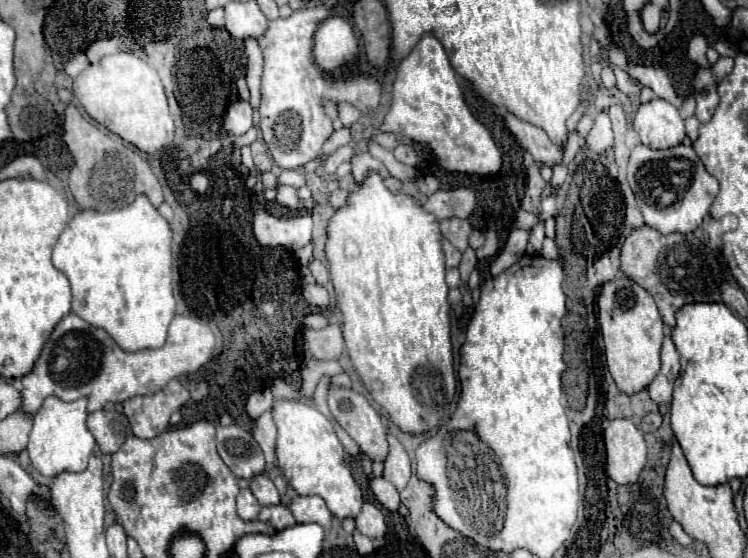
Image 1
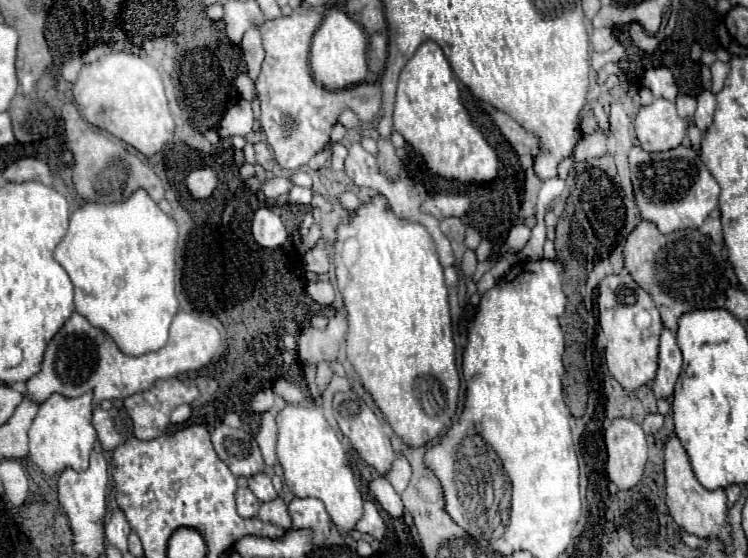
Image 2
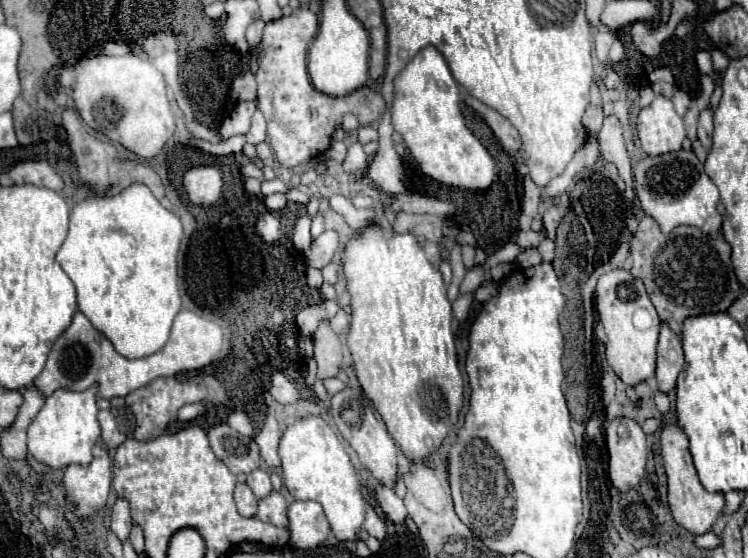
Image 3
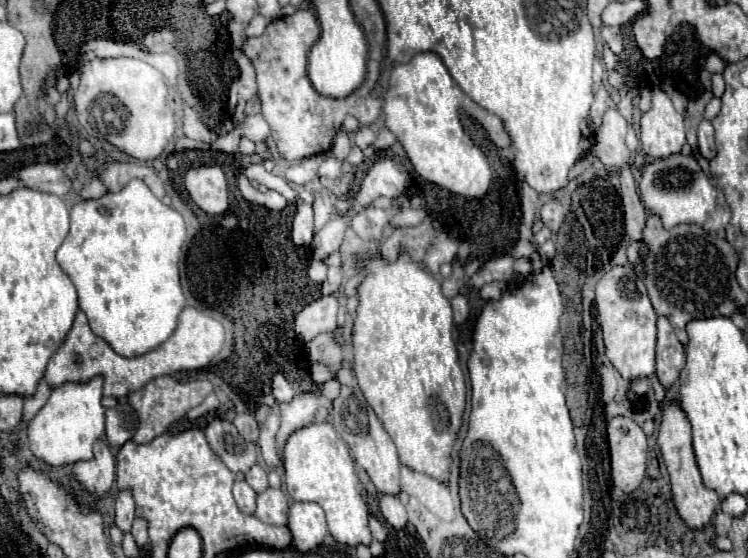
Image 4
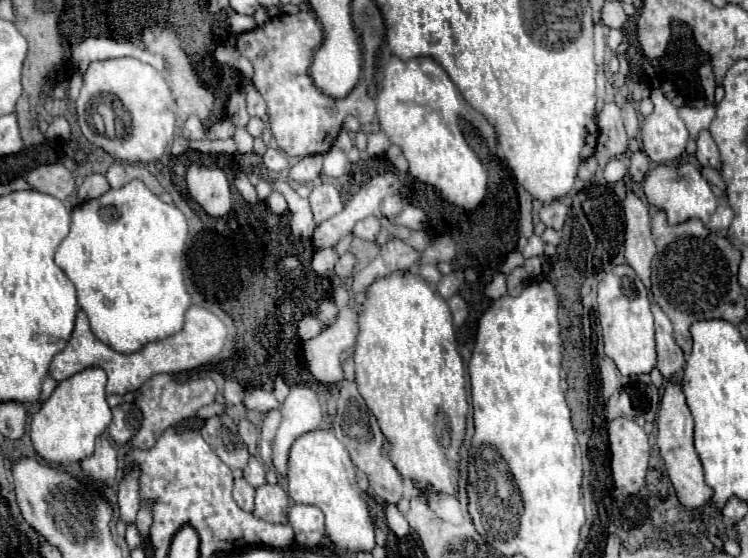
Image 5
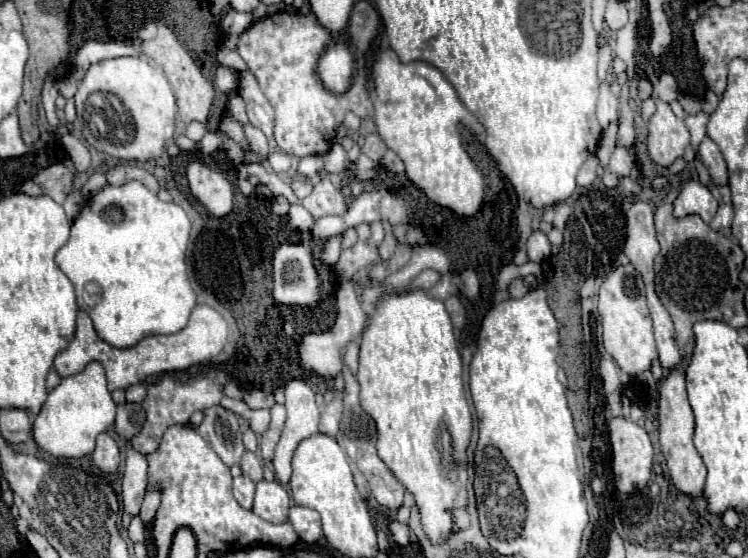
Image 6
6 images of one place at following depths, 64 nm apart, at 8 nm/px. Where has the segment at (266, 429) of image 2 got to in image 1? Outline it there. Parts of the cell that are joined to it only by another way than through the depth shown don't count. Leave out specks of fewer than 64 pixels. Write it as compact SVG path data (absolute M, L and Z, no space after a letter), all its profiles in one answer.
M264 412L260 418L256 418L256 426L254 426L252 434L254 434L254 440L262 448L264 456L266 456L266 462L274 464L276 462L276 454L274 454L274 448L276 448L276 424L274 424L270 412Z

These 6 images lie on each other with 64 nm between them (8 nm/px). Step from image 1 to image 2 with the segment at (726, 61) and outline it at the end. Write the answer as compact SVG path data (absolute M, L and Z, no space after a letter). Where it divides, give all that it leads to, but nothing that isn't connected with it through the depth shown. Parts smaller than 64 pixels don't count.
M716 60L716 62L710 66L710 70L712 70L712 92L718 94L720 88L724 86L724 80L726 80L728 72L730 72L730 64Z

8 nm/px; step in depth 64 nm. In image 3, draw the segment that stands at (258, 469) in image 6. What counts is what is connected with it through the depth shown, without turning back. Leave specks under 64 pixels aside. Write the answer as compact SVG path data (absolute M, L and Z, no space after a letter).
M254 470L248 474L246 484L252 488L256 498L264 498L268 496L268 492L272 492L272 484L270 484L270 476L266 470Z

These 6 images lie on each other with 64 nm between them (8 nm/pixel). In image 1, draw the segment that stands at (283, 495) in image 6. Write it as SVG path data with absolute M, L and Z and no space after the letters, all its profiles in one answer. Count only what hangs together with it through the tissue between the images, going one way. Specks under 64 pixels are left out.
M278 504L278 506L264 506L260 516L258 516L258 520L266 522L266 524L272 524L274 530L284 530L284 528L296 524L292 512L286 506L282 506L282 504Z

